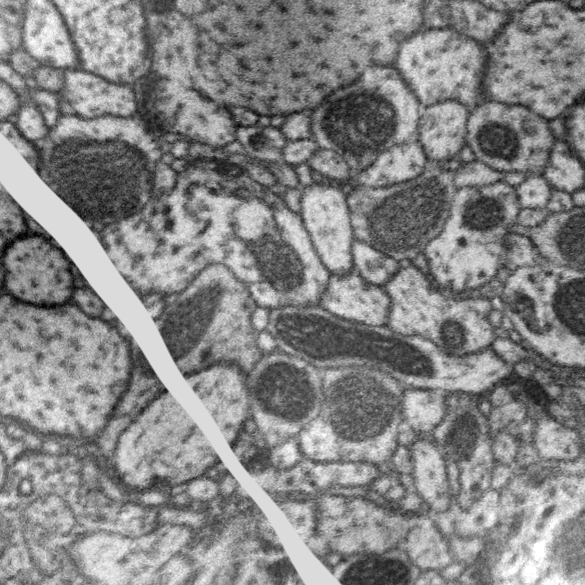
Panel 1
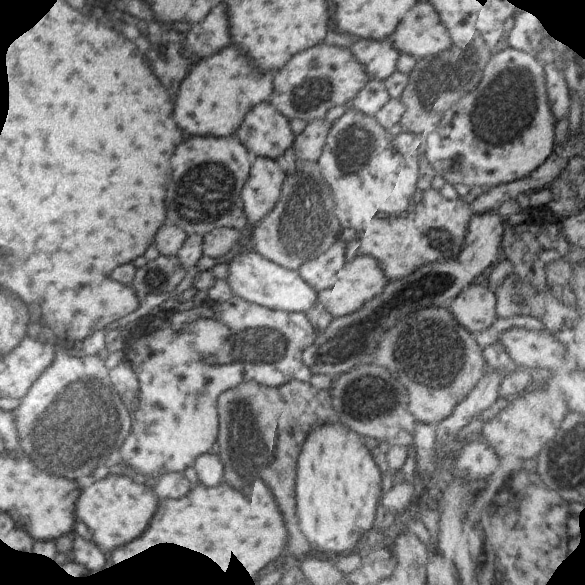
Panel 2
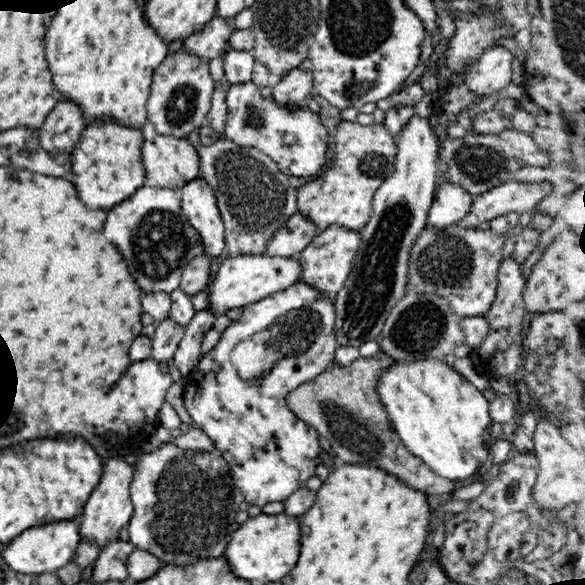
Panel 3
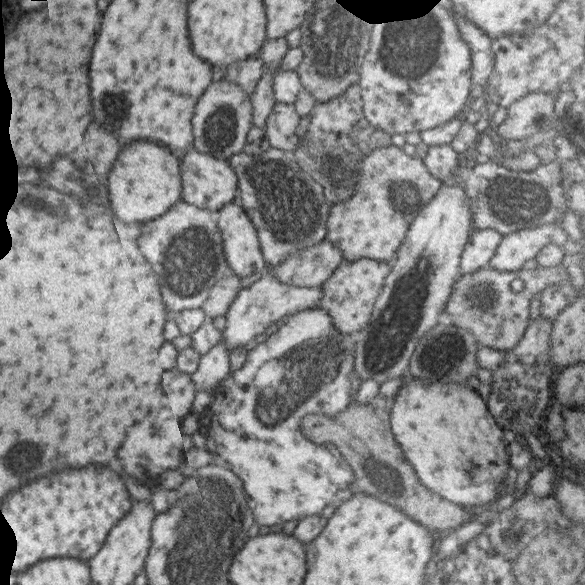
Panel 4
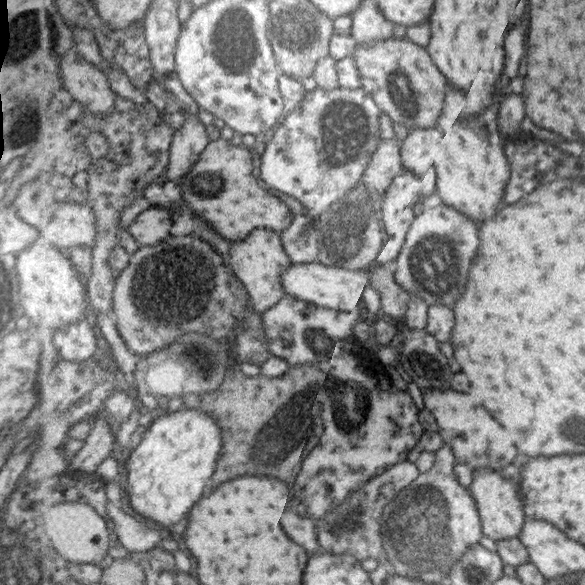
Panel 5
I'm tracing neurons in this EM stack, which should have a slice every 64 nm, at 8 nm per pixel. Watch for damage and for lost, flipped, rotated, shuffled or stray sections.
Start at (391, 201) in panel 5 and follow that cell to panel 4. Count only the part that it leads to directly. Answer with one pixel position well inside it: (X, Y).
(239, 239)

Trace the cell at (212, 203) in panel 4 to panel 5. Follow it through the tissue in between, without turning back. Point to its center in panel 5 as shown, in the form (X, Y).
(425, 152)

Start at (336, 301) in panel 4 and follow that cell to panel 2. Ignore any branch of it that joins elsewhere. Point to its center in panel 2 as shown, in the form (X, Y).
(347, 288)

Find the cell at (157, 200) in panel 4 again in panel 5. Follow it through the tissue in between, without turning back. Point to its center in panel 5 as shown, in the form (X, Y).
(471, 164)

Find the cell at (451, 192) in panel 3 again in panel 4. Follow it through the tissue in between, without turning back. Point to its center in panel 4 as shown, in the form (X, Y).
(480, 246)

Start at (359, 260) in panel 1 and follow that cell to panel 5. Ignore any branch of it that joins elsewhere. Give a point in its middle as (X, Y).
(300, 242)

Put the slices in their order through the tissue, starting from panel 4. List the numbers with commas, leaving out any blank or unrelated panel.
4, 3, 1, 2, 5

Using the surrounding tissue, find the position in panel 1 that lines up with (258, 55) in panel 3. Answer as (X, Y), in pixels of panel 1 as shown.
(545, 214)

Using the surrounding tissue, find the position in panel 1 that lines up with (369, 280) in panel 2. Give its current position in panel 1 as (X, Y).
(376, 313)

